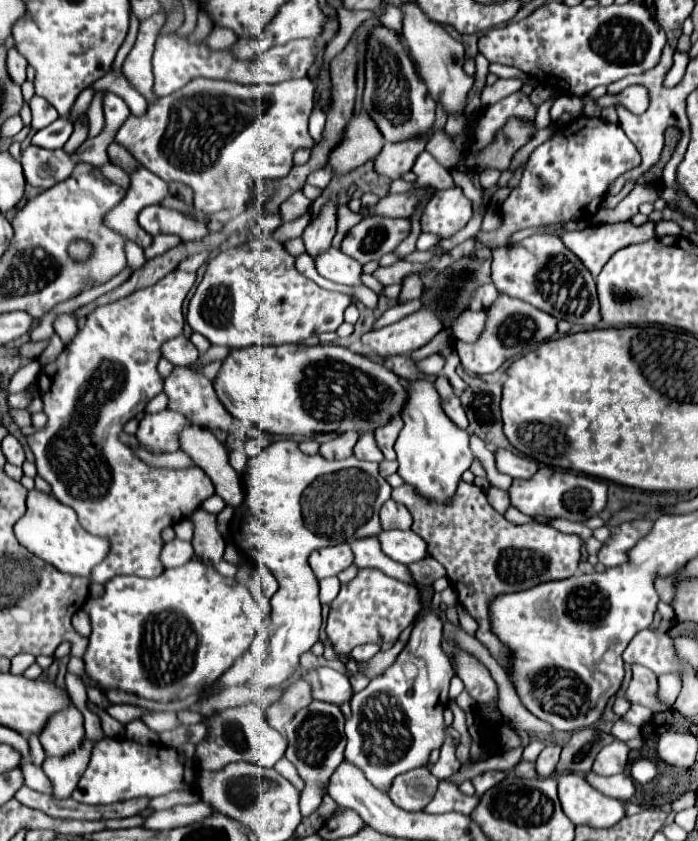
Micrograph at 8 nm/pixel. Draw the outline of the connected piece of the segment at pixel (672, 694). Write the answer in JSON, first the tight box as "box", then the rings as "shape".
{"box":[658,674,680,708],"shape":[[[668,674],[668,676],[658,676],[658,700],[672,708],[676,702],[676,696],[680,692],[680,678],[678,674]]]}

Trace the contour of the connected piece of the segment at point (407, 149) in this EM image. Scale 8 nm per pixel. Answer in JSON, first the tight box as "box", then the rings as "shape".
{"box":[374,138,426,180],"shape":[[[420,138],[420,142],[404,142],[404,144],[386,142],[384,150],[374,160],[374,170],[390,180],[398,180],[402,178],[402,174],[412,170],[424,146],[426,146],[426,138]]]}

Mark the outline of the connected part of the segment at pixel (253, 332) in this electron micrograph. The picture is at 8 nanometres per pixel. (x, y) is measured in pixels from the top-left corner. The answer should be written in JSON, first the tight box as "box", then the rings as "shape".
{"box":[186,238,352,348],"shape":[[[268,238],[268,240],[250,240],[246,244],[240,244],[240,246],[234,246],[234,248],[228,248],[224,252],[218,252],[206,266],[206,272],[204,272],[204,278],[202,282],[198,284],[194,296],[190,298],[190,304],[188,304],[188,312],[186,312],[186,322],[190,324],[190,328],[198,334],[202,334],[204,338],[210,340],[210,344],[218,344],[218,346],[228,346],[228,348],[246,348],[246,346],[252,346],[252,344],[292,344],[292,342],[302,342],[310,336],[318,336],[322,332],[336,332],[338,326],[344,322],[344,310],[352,304],[352,298],[346,296],[346,294],[340,294],[340,292],[328,292],[320,286],[316,286],[312,280],[308,280],[306,276],[302,276],[296,268],[294,268],[294,258],[286,252],[286,248]]]}

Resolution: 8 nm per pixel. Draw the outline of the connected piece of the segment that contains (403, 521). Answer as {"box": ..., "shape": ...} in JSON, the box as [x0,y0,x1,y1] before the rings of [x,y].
{"box":[380,500,412,530],"shape":[[[388,500],[382,510],[380,510],[380,522],[384,528],[398,528],[398,530],[410,530],[412,526],[412,516],[410,512],[394,502],[394,500]]]}

